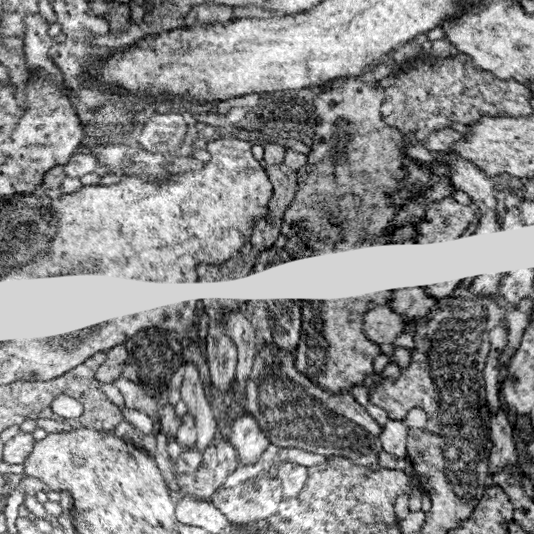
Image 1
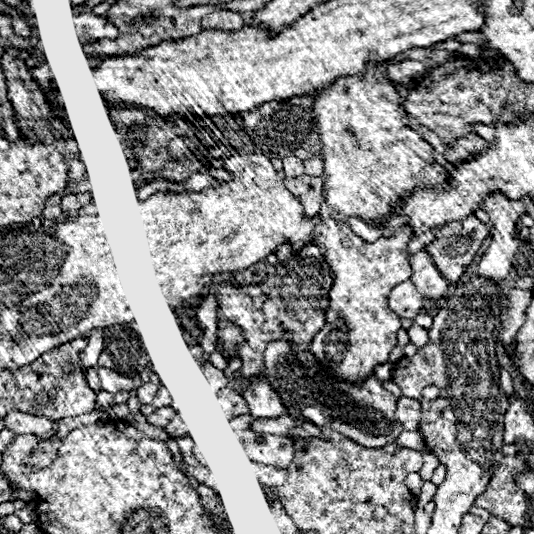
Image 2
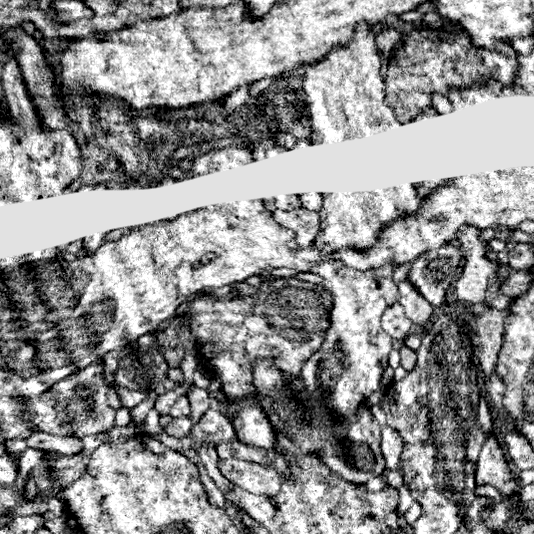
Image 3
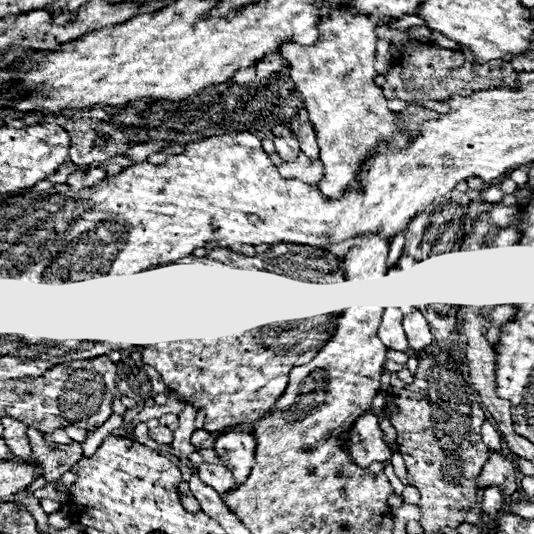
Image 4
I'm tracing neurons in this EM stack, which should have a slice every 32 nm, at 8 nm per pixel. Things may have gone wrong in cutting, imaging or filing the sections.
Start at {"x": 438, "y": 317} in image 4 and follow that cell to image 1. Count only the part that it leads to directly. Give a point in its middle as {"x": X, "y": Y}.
{"x": 445, "y": 220}

